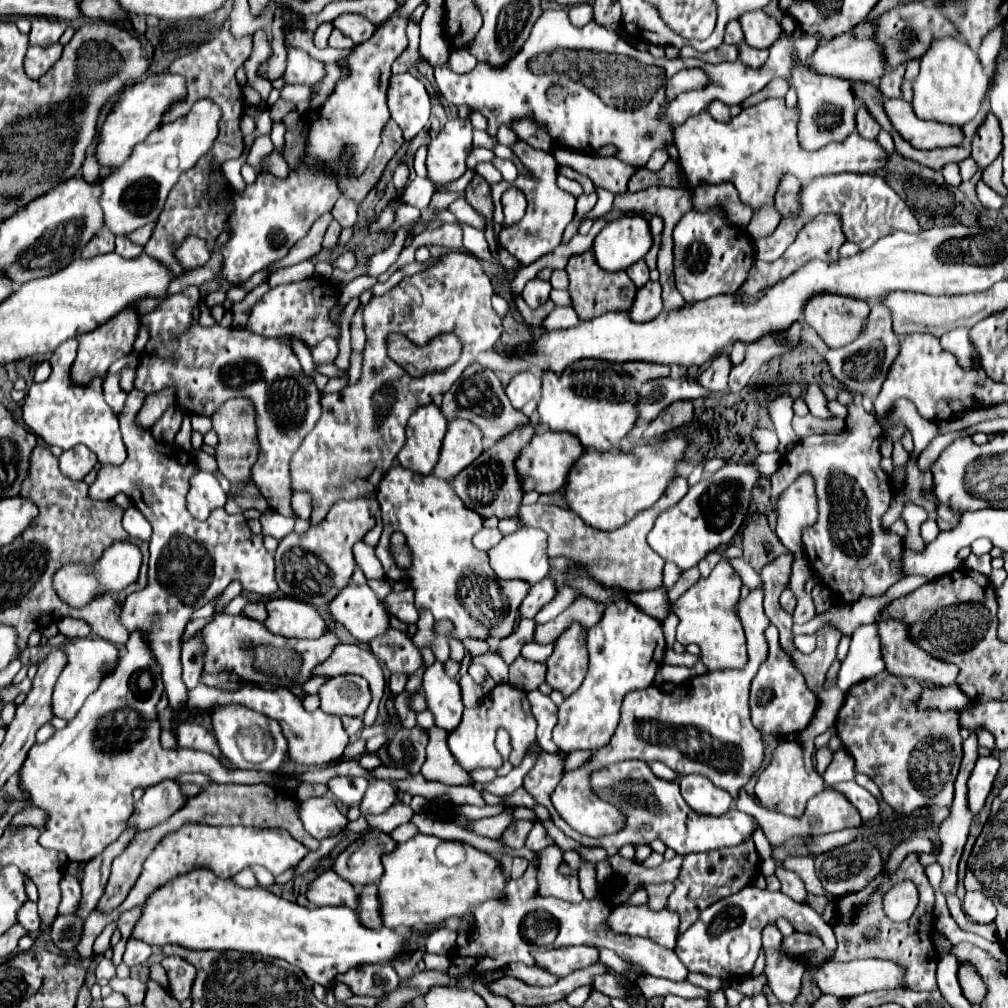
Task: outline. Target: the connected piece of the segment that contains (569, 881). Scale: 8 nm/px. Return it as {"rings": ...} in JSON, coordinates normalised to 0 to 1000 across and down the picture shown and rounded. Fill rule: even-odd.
{"rings":[[[555,839],[541,841],[537,845],[537,859],[533,867],[533,885],[537,889],[551,889],[563,895],[576,895],[578,887],[574,885],[572,869],[559,869],[555,857],[559,855],[559,843]]]}

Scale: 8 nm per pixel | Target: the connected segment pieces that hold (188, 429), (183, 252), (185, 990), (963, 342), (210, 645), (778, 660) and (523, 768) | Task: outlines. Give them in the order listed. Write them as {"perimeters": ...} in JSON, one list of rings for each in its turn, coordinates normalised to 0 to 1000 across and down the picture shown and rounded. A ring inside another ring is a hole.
{"perimeters":[[[[184,411],[180,421],[180,427],[176,429],[176,440],[184,446],[189,444],[189,432],[190,432],[190,423],[189,423],[189,414],[187,411]]],[[[186,234],[172,252],[182,266],[197,266],[207,258],[207,244],[195,234]]],[[[166,948],[162,950],[162,960],[166,962],[168,970],[168,984],[176,992],[184,992],[189,986],[189,976],[193,972],[193,958],[178,948]]],[[[951,324],[939,329],[934,335],[934,343],[938,347],[941,347],[943,351],[947,351],[947,355],[955,367],[969,367],[971,359],[965,355],[965,347],[963,347],[965,343],[963,343],[959,325]]],[[[213,607],[211,615],[195,627],[203,639],[203,669],[233,667],[239,673],[251,677],[269,677],[275,681],[303,679],[309,673],[313,659],[318,659],[328,649],[328,643],[336,639],[330,627],[322,627],[316,635],[293,635],[269,629],[263,619],[245,613],[243,609],[219,609]]],[[[763,621],[761,627],[763,637],[763,651],[755,659],[749,675],[745,677],[745,714],[751,724],[757,724],[765,730],[777,730],[785,726],[795,726],[805,716],[809,702],[811,702],[811,690],[801,683],[801,677],[793,663],[789,661],[787,653],[775,643],[773,639],[773,627],[769,621]]],[[[531,736],[531,744],[523,744],[523,750],[519,752],[519,756],[517,756],[513,762],[509,762],[501,772],[491,772],[491,774],[485,776],[485,778],[475,778],[475,776],[471,776],[469,780],[471,780],[475,786],[483,784],[483,786],[487,786],[487,788],[491,788],[491,790],[503,790],[503,788],[511,786],[511,784],[519,778],[519,772],[523,770],[523,766],[531,760],[535,746],[537,746],[537,740],[535,740],[535,736]]]]}

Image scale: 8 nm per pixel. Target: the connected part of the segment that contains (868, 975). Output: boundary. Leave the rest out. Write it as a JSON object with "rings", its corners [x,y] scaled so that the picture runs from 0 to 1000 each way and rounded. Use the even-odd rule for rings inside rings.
{"rings":[[[846,952],[846,954],[816,954],[809,958],[811,970],[807,972],[816,986],[826,986],[834,992],[852,988],[858,984],[866,982],[888,982],[888,980],[898,980],[896,978],[896,968],[898,960],[894,956],[882,954],[882,952]]]}

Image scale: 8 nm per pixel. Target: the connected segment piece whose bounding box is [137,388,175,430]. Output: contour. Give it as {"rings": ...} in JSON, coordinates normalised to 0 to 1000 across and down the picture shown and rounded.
{"rings":[[[172,385],[154,389],[154,391],[146,391],[142,405],[138,407],[136,421],[144,427],[150,427],[150,421],[154,421],[154,417],[158,417],[170,401],[174,401],[174,387]]]}

